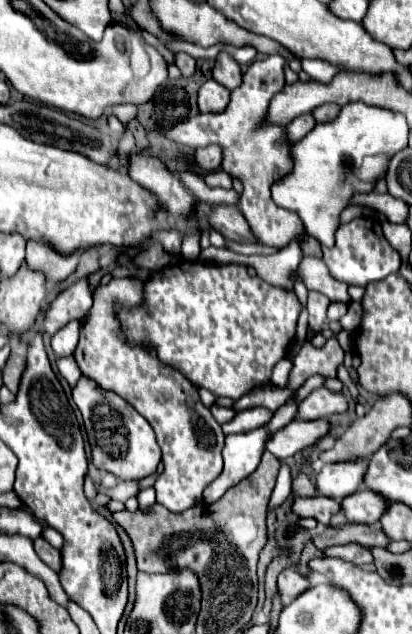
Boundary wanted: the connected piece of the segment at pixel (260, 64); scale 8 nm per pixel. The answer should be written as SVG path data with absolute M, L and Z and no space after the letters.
M267 56L257 58L249 70L243 74L243 82L237 86L237 90L231 92L231 102L223 112L207 112L197 114L185 122L179 122L175 128L163 132L167 138L179 142L187 150L205 148L209 144L217 144L223 150L223 162L221 168L241 178L243 182L243 194L241 194L241 212L249 222L251 232L257 238L257 244L271 246L271 248L285 248L289 242L297 240L301 234L305 234L305 228L301 220L287 212L285 208L279 208L271 198L271 186L277 178L285 178L293 170L291 160L291 142L287 140L287 128L279 124L267 122L267 108L275 92L279 92L285 86L283 66L287 62L281 56Z

